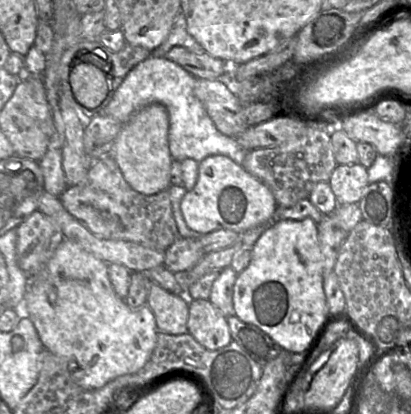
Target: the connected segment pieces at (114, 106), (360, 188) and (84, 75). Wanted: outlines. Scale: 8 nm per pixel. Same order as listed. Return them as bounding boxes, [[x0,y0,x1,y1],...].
[[102,12,247,165],[328,162,368,205],[69,65,107,109]]

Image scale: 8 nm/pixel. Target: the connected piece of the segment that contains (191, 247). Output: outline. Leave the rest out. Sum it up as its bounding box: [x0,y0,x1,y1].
[164,238,204,273]

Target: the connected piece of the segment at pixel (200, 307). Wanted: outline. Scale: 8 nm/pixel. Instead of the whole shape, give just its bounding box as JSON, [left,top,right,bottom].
[188,299,231,350]

